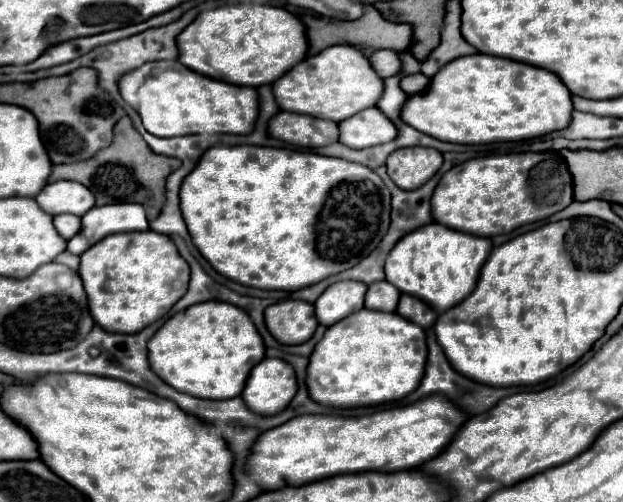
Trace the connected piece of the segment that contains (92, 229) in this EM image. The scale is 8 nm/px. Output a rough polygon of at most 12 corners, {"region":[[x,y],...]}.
{"region":[[142,205],[94,207],[68,251],[82,255],[112,233],[146,231]]}

